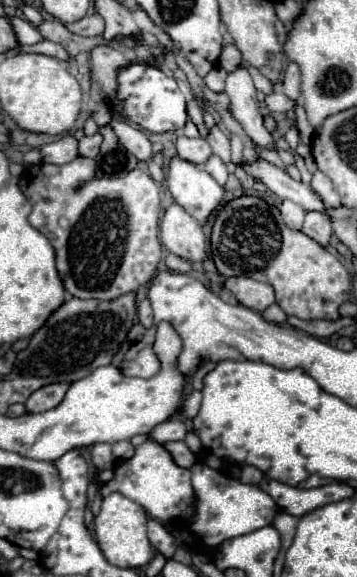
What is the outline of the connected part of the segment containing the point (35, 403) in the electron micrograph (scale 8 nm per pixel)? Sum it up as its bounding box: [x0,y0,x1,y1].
[26,383,70,413]

